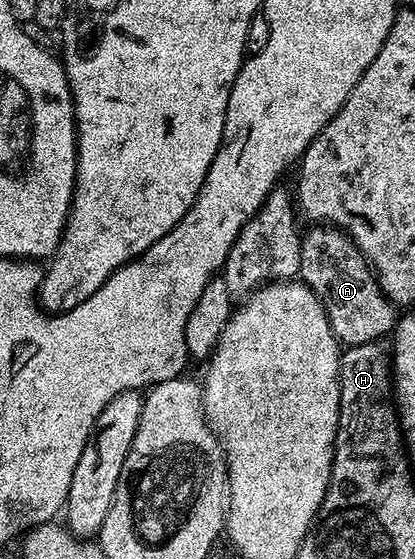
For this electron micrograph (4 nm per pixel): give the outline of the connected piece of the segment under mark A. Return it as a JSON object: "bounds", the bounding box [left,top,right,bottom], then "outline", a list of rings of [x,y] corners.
{"bounds":[298,224,397,347],"outline":[[[315,224],[310,228],[312,230],[308,234],[306,231],[302,235],[303,247],[301,248],[298,277],[322,300],[335,337],[344,347],[369,344],[386,339],[386,334],[388,337],[397,325],[397,307],[394,302],[388,300],[383,289],[379,287],[379,279],[376,278],[374,270],[371,269],[370,262],[355,247],[353,239],[342,230],[326,224]]]}

